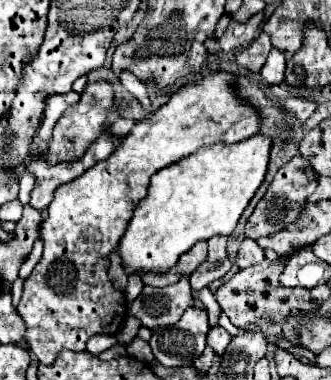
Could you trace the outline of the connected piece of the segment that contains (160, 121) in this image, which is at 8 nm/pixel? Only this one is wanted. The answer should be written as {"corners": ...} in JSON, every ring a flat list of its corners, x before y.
{"corners":[[218,72,208,78,198,78,180,88,170,100,152,112,146,120,134,124,130,134,122,140,116,152,92,166,80,178,62,184,54,192,54,200,48,206,48,218,42,222,40,238,44,242,44,254,40,262,34,266,32,274,24,280,24,294,18,304,18,314,26,322,26,342,30,352,40,360,40,364,52,364,60,350,84,352,86,342,96,334,116,334,126,318,126,300,124,292,118,292,108,276,110,254,118,246,120,234,128,220,132,218,132,210,146,196,150,176,184,156,198,152,198,148,214,146,214,144,236,144,254,136,260,128,260,118,254,108,240,102,236,92,232,90,234,76,226,72]]}

